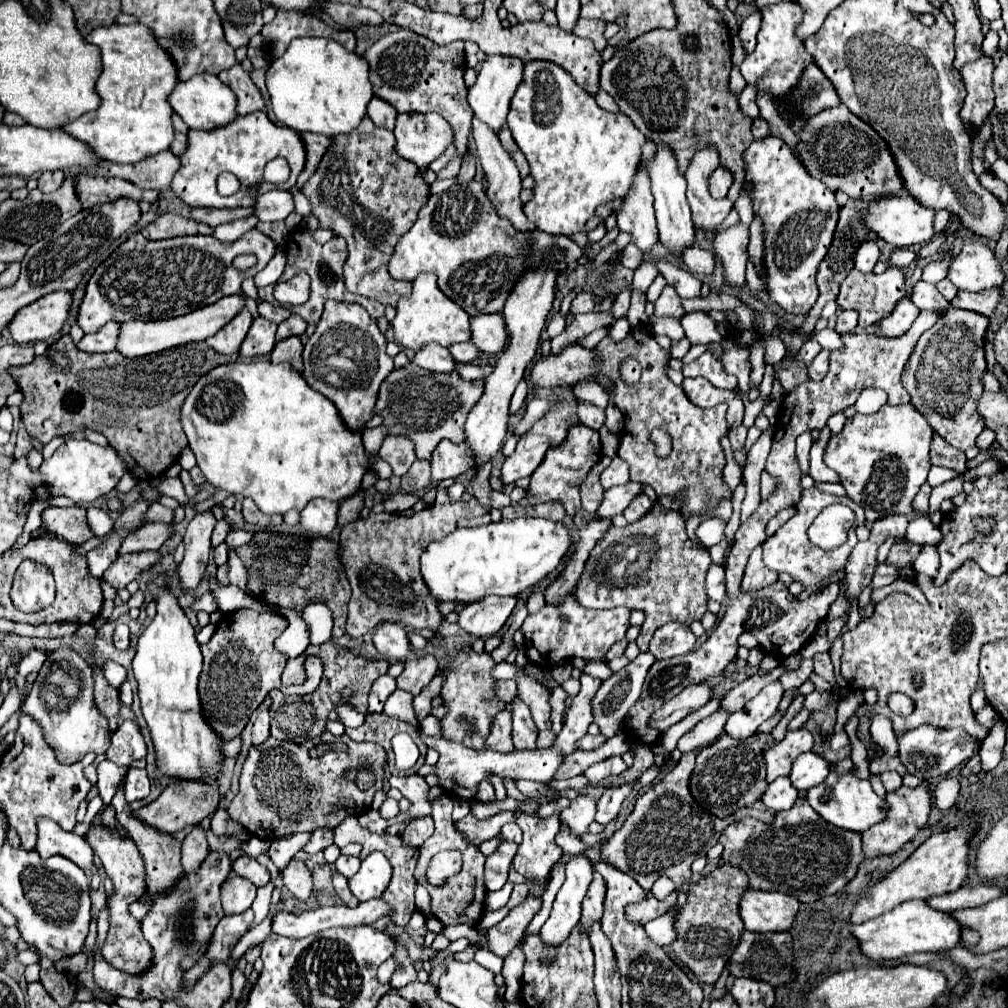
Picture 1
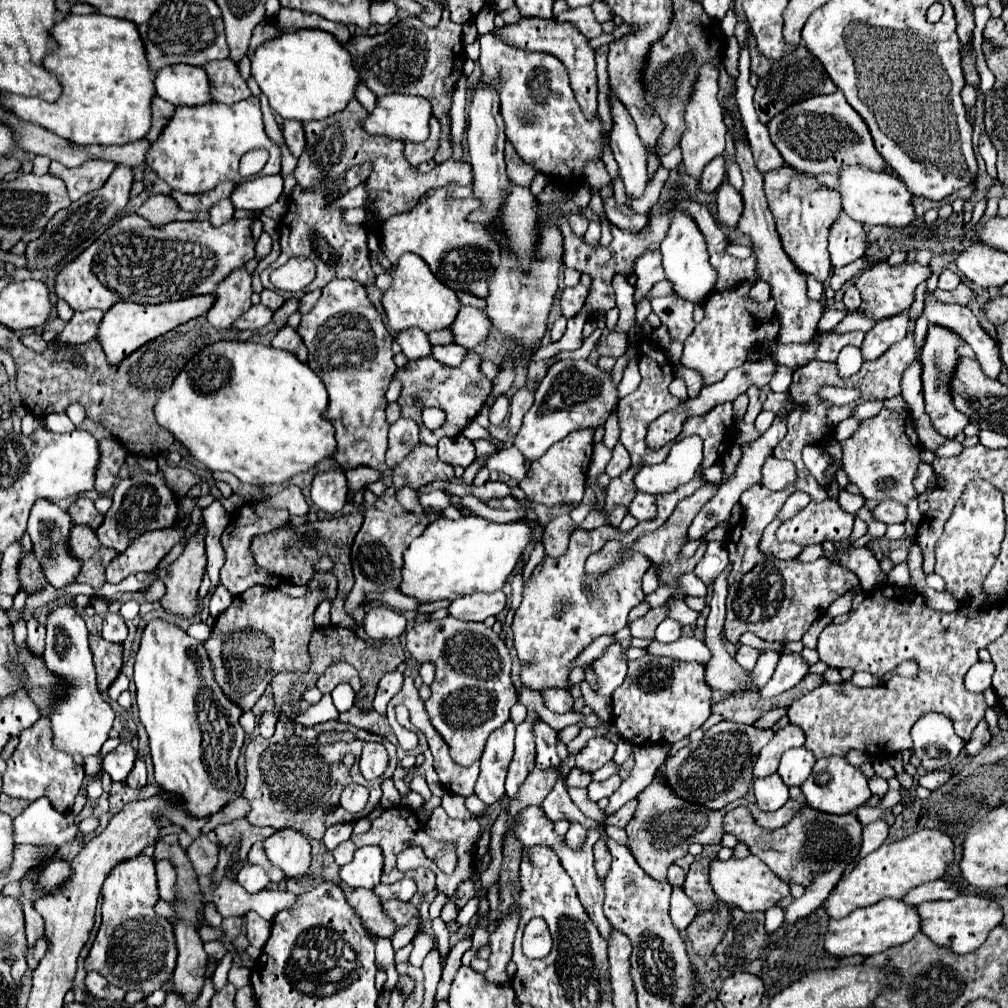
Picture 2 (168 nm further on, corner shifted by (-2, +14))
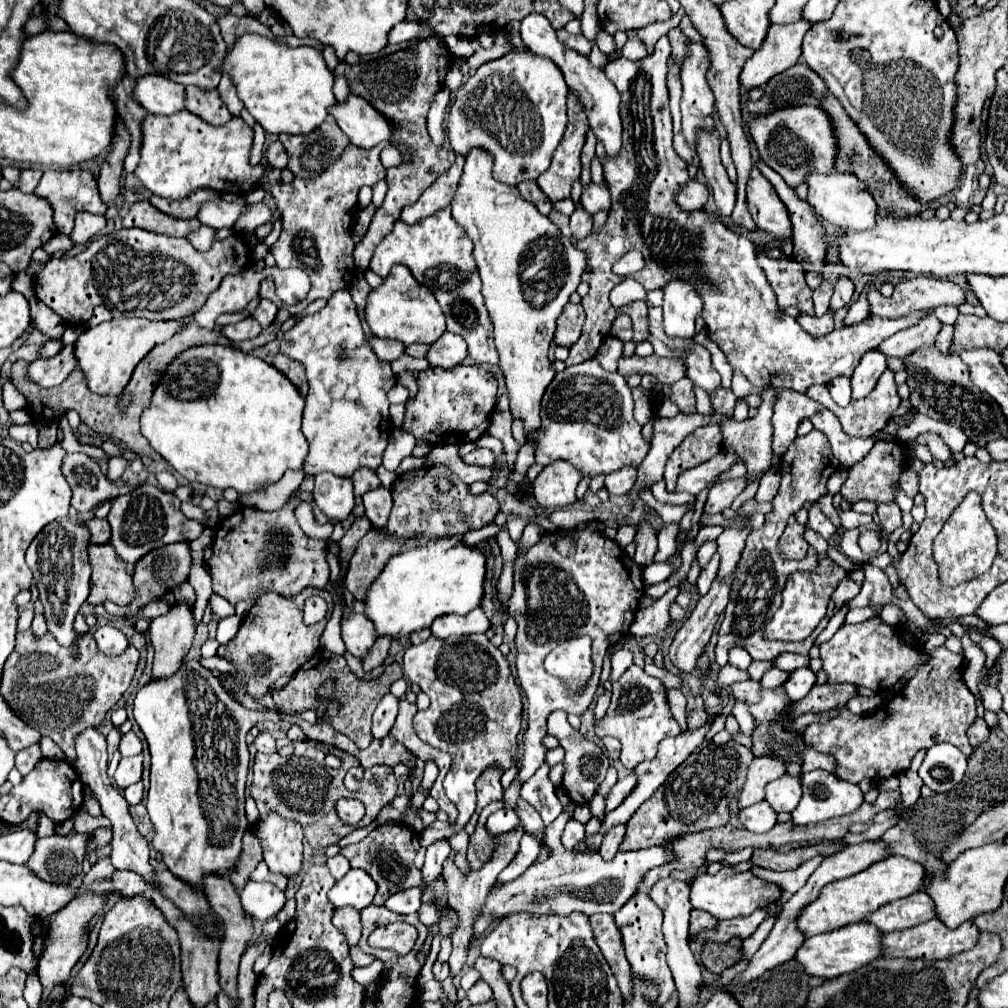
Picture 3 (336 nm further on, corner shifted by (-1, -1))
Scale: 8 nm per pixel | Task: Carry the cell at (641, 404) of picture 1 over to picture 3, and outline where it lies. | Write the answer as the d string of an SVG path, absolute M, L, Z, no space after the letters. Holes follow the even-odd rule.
M704 425L696 429L692 435L688 435L668 457L666 469L664 469L664 481L666 491L676 491L676 479L680 471L686 471L698 463L704 463L706 459L712 459L714 453L722 449L722 433L718 425Z

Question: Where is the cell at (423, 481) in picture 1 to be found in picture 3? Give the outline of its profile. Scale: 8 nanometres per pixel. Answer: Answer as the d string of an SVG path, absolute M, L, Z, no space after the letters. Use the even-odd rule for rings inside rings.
M438 465L438 467L420 467L408 473L402 473L396 477L392 485L392 497L394 497L394 507L390 513L388 521L388 533L394 537L416 537L422 535L426 539L440 539L440 537L460 537L466 531L472 529L482 529L484 525L490 525L498 513L498 501L492 493L482 493L482 495L472 495L466 491L468 485L462 483L448 467ZM438 475L448 477L454 487L442 495L438 493L434 479Z

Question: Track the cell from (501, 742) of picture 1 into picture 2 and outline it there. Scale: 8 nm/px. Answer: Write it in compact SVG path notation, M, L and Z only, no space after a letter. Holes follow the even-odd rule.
M509 720L491 736L487 738L483 756L481 756L481 774L475 784L475 794L485 802L493 804L497 802L505 788L505 776L509 762L513 758L513 738L515 738L515 724Z

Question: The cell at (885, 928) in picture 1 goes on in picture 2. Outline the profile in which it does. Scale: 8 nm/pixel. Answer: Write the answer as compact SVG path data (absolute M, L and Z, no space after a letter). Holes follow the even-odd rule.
M883 898L879 900L879 904L859 908L841 920L831 920L829 932L825 936L825 950L833 956L853 956L853 954L873 956L891 946L899 946L911 940L911 936L915 936L919 928L921 918L917 906L911 906L897 898Z

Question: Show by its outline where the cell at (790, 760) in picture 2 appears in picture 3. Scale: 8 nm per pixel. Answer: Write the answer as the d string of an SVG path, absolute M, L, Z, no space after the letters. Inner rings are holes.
M782 775L776 781L770 781L768 787L764 789L764 801L776 811L776 813L790 813L796 805L798 799L802 797L802 787L798 787L798 779L792 779L790 775Z

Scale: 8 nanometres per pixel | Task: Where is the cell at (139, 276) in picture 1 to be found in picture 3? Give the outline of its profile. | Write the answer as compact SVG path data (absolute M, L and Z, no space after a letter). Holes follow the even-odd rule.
M120 229L94 239L78 255L50 259L36 275L36 297L68 323L86 323L96 305L108 307L114 317L144 317L150 321L182 319L182 315L196 313L228 273L242 271L246 265L246 255L250 255L248 245L234 235L224 241L214 241L208 251L196 251L182 237L158 235L144 229Z

